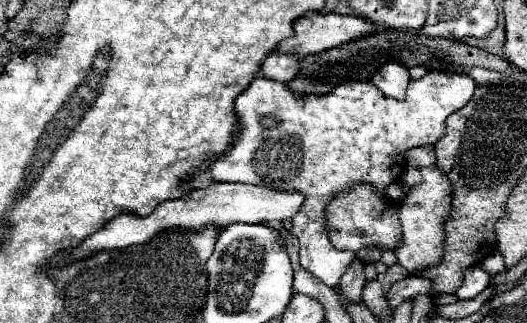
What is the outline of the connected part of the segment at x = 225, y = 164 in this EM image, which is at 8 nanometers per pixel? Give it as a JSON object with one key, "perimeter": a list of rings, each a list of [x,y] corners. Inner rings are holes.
{"perimeter":[[[428,72],[420,80],[410,80],[406,100],[394,100],[384,96],[374,84],[340,84],[330,96],[306,96],[298,100],[282,82],[256,76],[250,86],[236,98],[236,116],[240,122],[240,134],[232,144],[228,154],[212,162],[210,172],[214,182],[244,182],[254,186],[266,186],[282,192],[304,194],[302,208],[292,216],[294,234],[300,240],[300,264],[304,270],[312,272],[328,286],[338,286],[340,278],[354,260],[352,252],[336,250],[326,234],[324,208],[330,198],[350,188],[356,182],[368,182],[378,186],[380,192],[386,190],[390,182],[396,182],[406,168],[406,152],[414,146],[436,144],[444,136],[446,118],[460,110],[474,92],[476,84],[470,76],[454,76],[446,72]]]}

